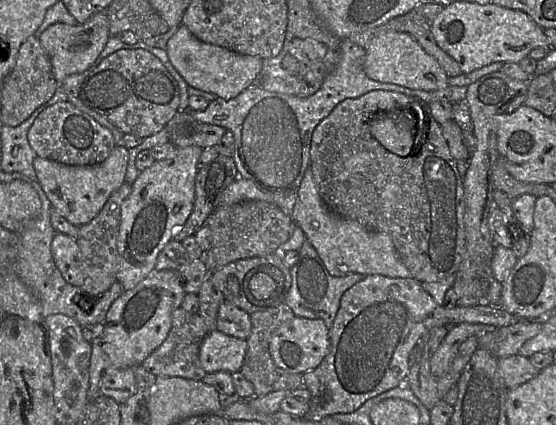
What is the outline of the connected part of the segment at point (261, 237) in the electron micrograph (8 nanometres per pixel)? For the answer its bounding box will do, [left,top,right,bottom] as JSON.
[203,200,296,272]

